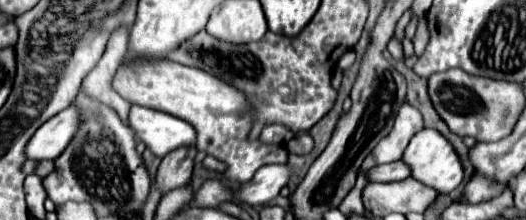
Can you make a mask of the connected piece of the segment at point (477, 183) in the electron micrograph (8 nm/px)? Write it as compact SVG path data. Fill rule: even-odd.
M477 173L473 175L473 179L465 185L465 193L463 199L465 203L479 203L479 201L489 201L497 195L501 195L505 187L493 187L493 183L485 183L485 179L481 179Z

